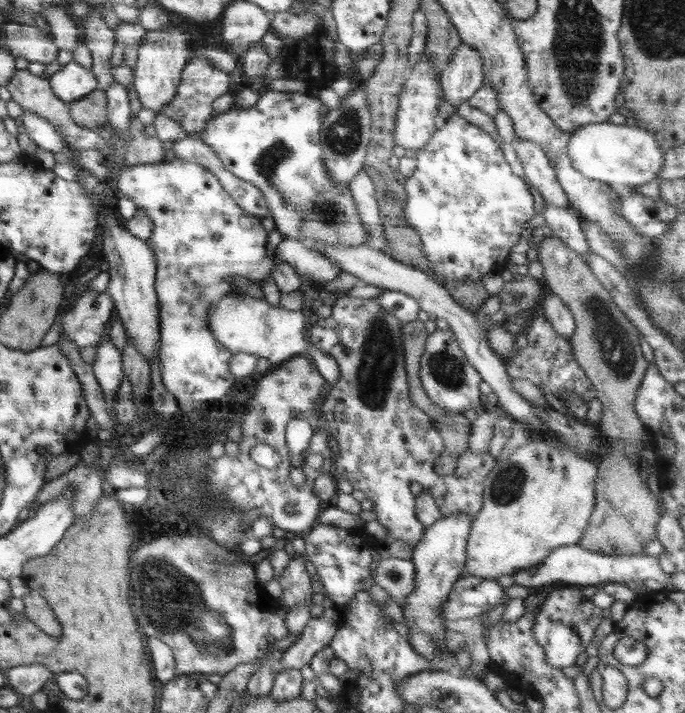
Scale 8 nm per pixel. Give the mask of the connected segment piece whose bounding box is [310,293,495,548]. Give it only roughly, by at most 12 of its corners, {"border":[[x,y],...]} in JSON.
{"border":[[347,293],[310,343],[340,372],[320,411],[333,465],[413,548],[418,482],[482,509],[488,453],[445,444],[410,400],[403,322]]}

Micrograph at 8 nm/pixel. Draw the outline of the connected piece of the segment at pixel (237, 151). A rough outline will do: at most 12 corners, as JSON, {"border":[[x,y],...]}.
{"border":[[267,91],[200,134],[264,195],[284,238],[366,243],[349,186],[323,164],[318,97]]}

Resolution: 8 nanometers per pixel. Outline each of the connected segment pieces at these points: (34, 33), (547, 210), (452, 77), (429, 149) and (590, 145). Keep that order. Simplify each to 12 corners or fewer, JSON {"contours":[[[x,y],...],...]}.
{"contours":[[[6,23],[6,45],[30,63],[58,60],[49,30]],[[544,201],[552,236],[583,257],[591,250],[579,219]],[[461,42],[441,72],[457,108],[483,86],[480,54]],[[455,110],[416,152],[407,221],[441,285],[502,271],[535,215]],[[606,120],[569,133],[582,176],[623,191],[657,180],[654,133]]]}

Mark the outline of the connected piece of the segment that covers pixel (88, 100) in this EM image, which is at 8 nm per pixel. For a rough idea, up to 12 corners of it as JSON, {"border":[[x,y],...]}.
{"border":[[94,90],[72,101],[70,118],[96,131],[108,125],[107,97]]}

